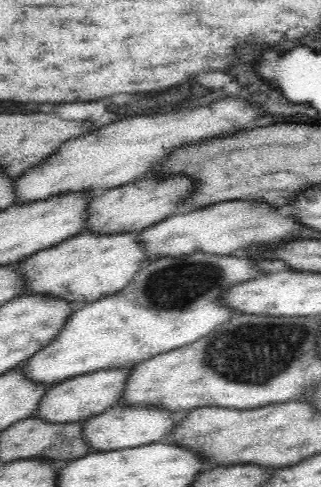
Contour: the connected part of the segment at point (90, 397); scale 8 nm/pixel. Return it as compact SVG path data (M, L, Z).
M131 364L130 366L87 372L55 383L45 391L45 395L43 395L34 415L41 416L49 422L57 423L85 421L99 415L107 408L121 402L133 367L134 365Z

